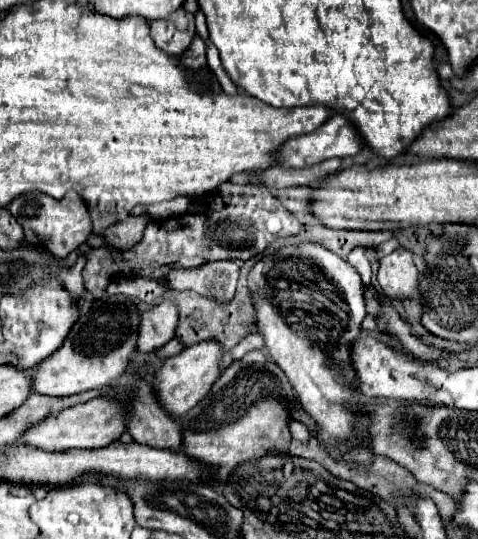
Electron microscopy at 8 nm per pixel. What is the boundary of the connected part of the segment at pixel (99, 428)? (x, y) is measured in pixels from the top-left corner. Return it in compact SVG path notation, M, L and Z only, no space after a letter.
M91 399L87 403L69 407L57 417L47 417L35 427L31 427L23 441L27 445L39 447L43 451L65 451L65 449L99 449L107 447L113 441L119 441L125 431L125 411L123 403L113 403L113 399Z

